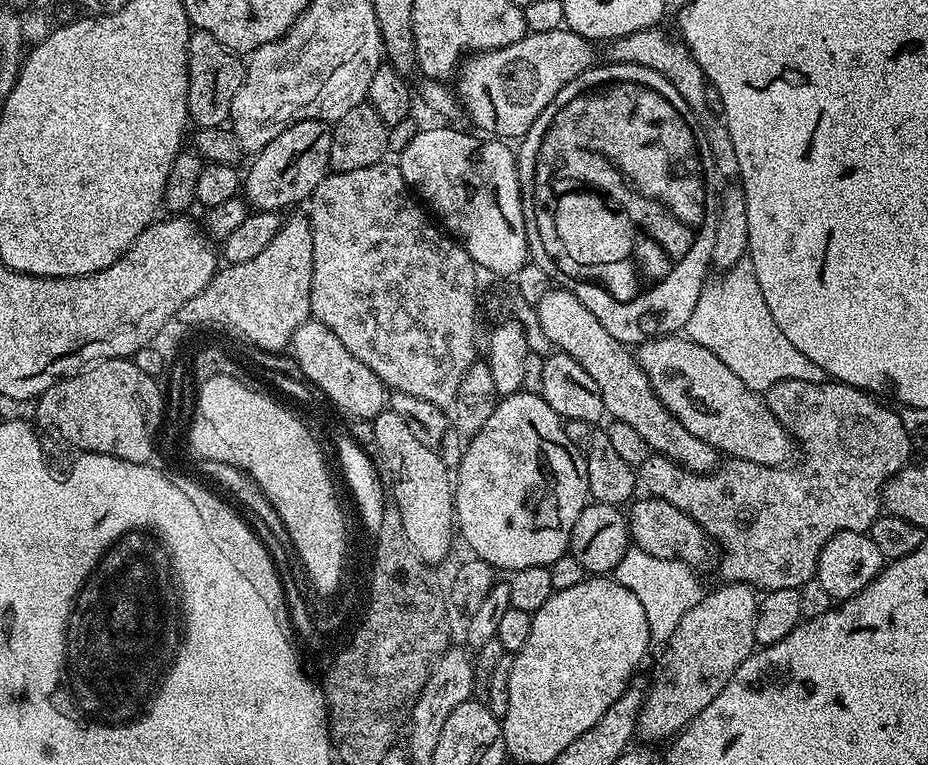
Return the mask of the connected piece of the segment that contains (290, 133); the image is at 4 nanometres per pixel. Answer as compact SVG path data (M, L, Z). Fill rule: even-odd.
M297 120L293 122L274 142L251 157L252 165L248 176L242 180L242 195L257 212L279 212L291 204L303 205L312 191L328 175L330 158L331 127L322 120Z

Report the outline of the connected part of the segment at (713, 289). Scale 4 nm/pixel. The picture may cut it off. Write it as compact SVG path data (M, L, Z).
M740 260L717 276L720 276L717 280L712 278L705 283L690 318L684 323L683 331L688 339L698 346L706 346L710 354L726 362L726 366L742 378L744 385L757 394L767 393L770 386L787 380L822 382L829 379L822 366L810 362L810 358L778 330L774 314L770 314L770 306L766 306L766 298L762 298L751 260Z

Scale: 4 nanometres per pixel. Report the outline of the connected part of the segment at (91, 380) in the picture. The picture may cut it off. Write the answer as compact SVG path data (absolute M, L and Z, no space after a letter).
M121 358L119 360L101 360L90 368L60 380L50 386L35 401L37 421L48 428L57 428L74 447L81 453L97 452L103 456L114 456L119 460L134 462L141 466L147 465L152 451L158 448L158 433L165 419L166 396L156 385L157 377L139 369L135 359Z

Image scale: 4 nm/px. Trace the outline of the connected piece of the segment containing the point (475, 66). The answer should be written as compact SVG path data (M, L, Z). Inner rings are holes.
M565 26L558 30L528 32L522 39L510 46L469 55L463 61L458 72L458 80L460 76L458 97L463 104L467 119L473 120L489 137L516 136L515 138L522 138L528 133L530 126L534 126L538 114L542 114L542 110L546 110L546 106L550 106L550 102L556 97L558 90L562 90L562 86L566 86L570 82L574 82L574 78L578 78L597 63L598 52L597 49L595 52L592 48L595 48L593 41L580 36L577 32L571 32Z

